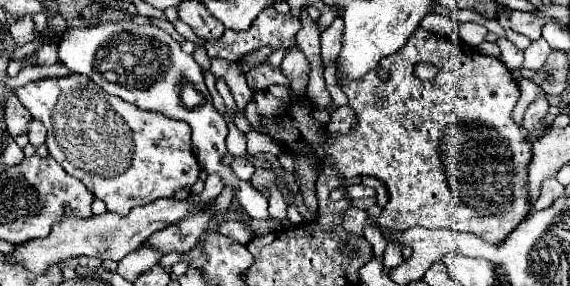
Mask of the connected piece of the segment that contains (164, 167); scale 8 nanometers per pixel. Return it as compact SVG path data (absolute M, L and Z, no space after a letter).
M70 73L66 77L48 77L40 81L26 83L18 87L16 97L20 103L38 117L48 129L48 153L58 159L64 171L76 179L80 179L90 193L106 203L106 209L118 215L126 215L132 207L148 205L158 197L172 197L176 189L190 187L198 181L200 165L192 153L190 135L192 129L186 121L170 119L156 111L142 111L120 97L110 97L104 89L98 89L94 81L88 77L78 77L78 73Z

